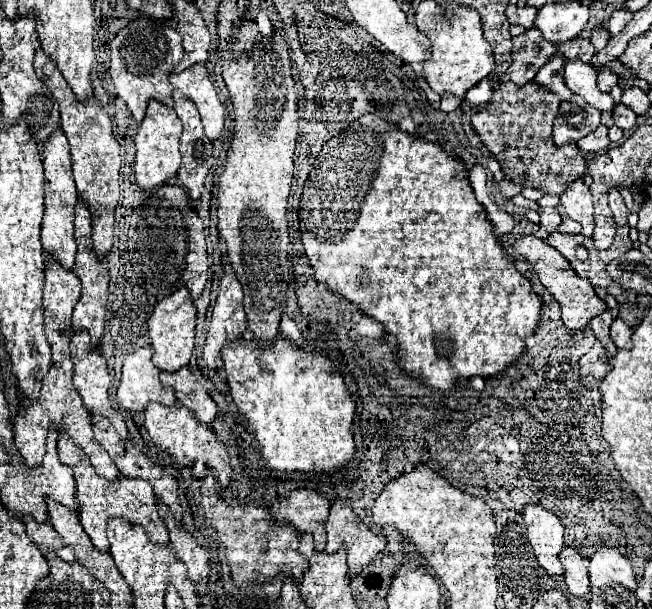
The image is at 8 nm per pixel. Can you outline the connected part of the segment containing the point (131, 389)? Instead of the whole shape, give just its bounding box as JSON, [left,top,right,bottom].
[118,346,174,410]

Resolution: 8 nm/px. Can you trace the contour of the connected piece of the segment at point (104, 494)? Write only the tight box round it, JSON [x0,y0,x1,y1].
[58,434,168,552]

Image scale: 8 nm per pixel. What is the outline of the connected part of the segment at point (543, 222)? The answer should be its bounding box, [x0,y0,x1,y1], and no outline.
[540,208,562,234]

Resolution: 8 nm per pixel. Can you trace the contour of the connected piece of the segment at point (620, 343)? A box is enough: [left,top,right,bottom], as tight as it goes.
[610,318,632,350]

